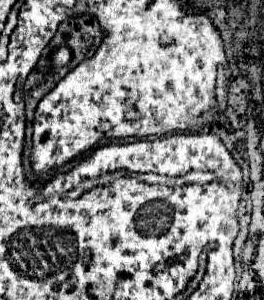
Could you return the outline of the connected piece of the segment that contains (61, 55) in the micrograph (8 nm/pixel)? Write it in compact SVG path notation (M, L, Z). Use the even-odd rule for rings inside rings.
M65 46L57 48L57 50L51 54L51 64L53 64L53 66L67 66L69 60L71 60L71 52L69 52L69 48L65 48Z

